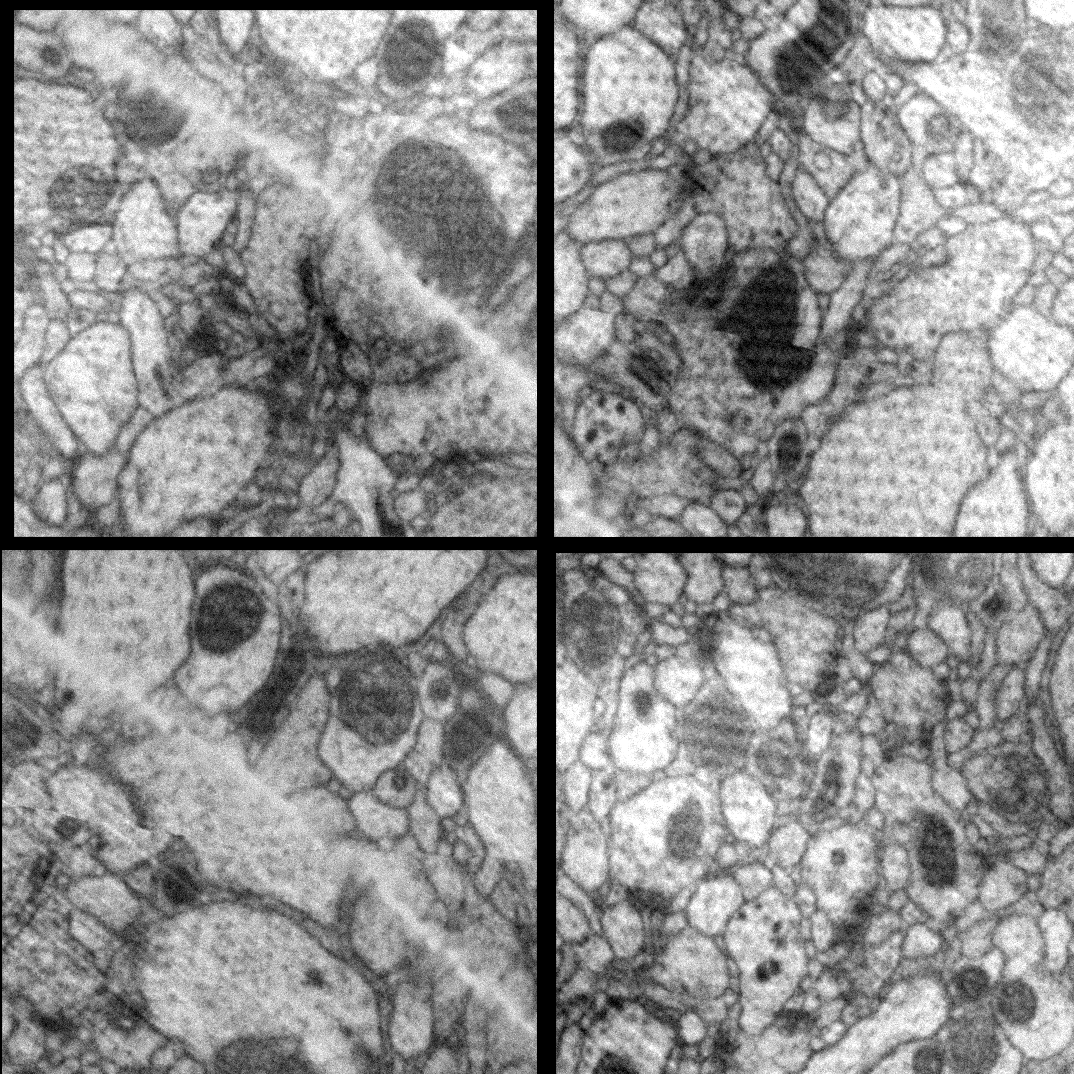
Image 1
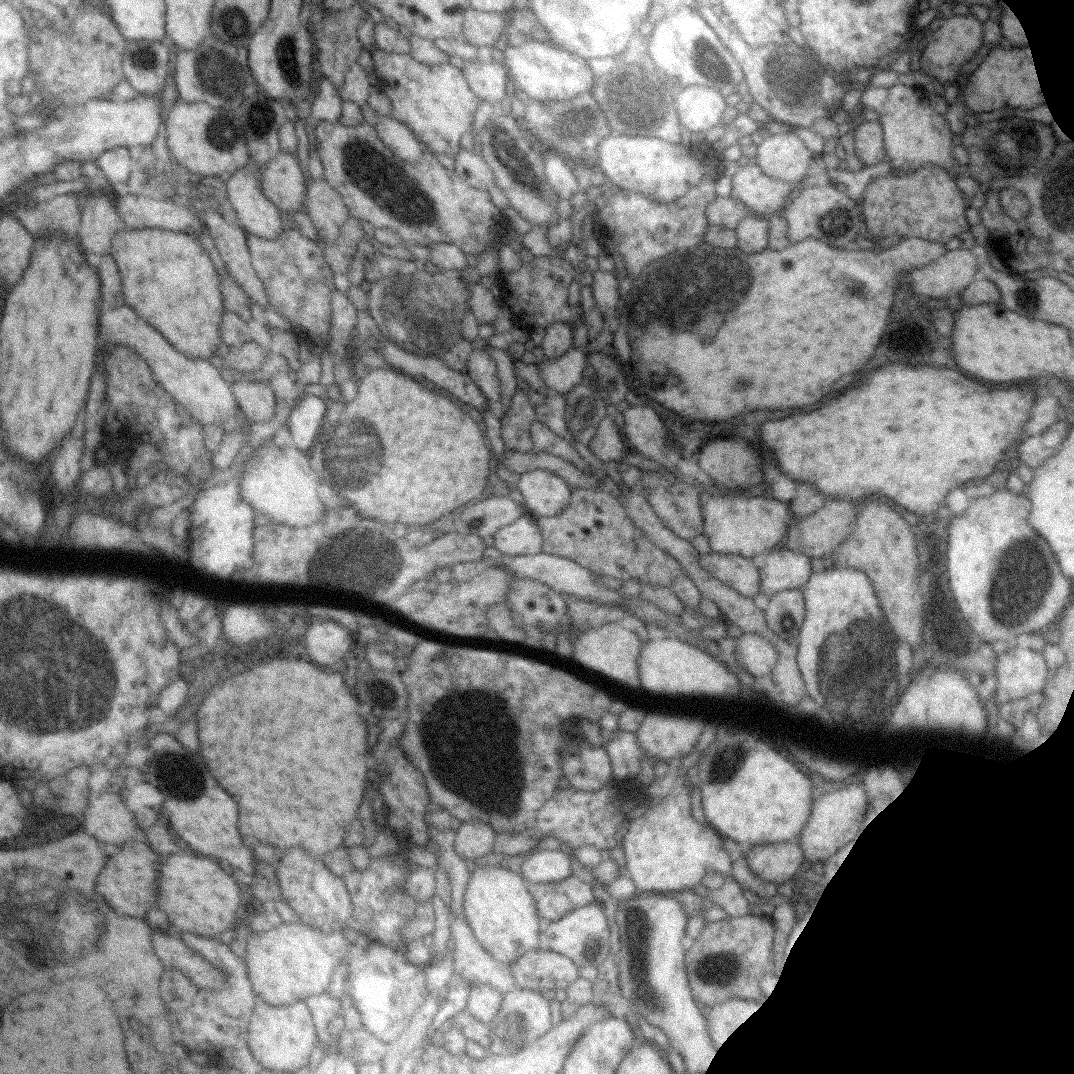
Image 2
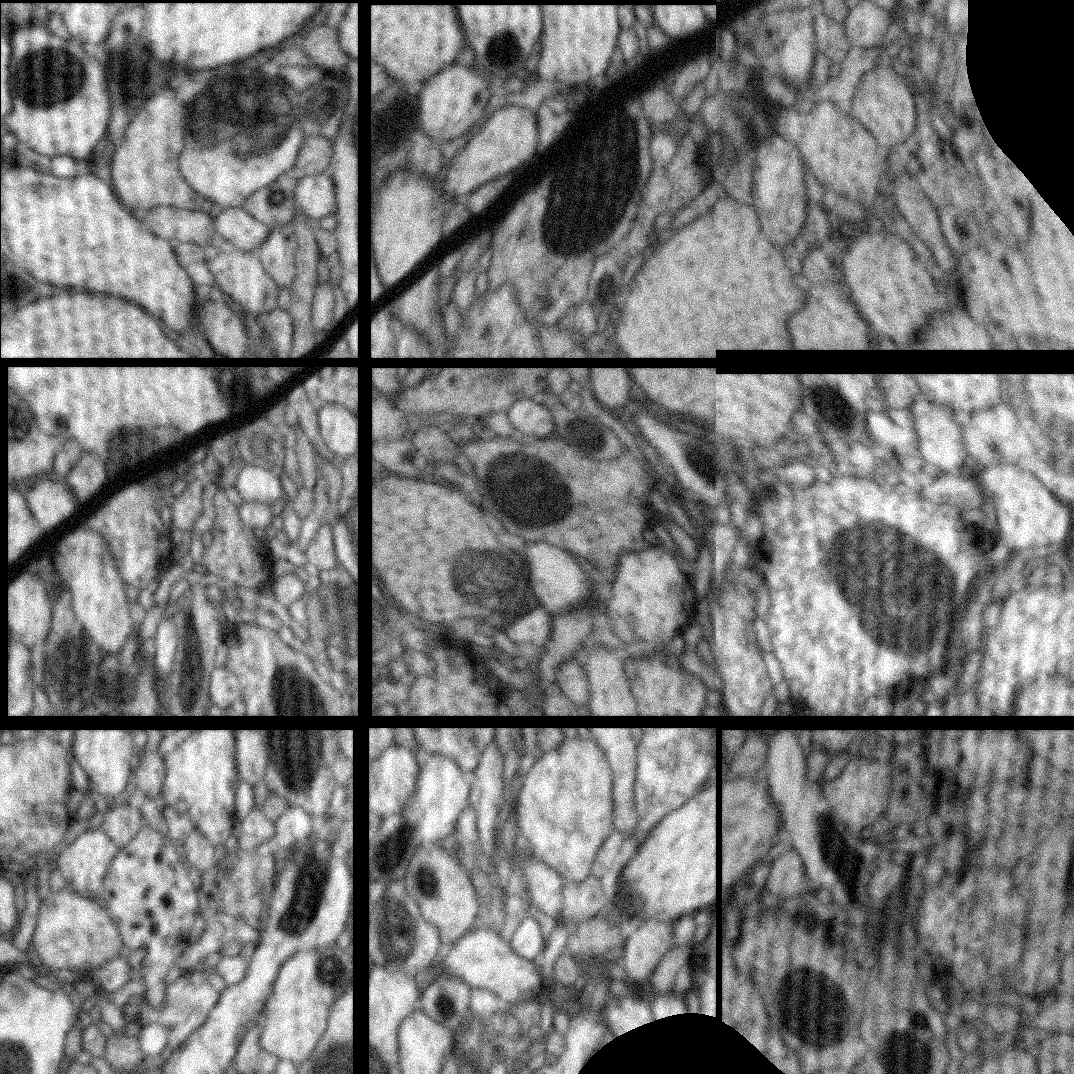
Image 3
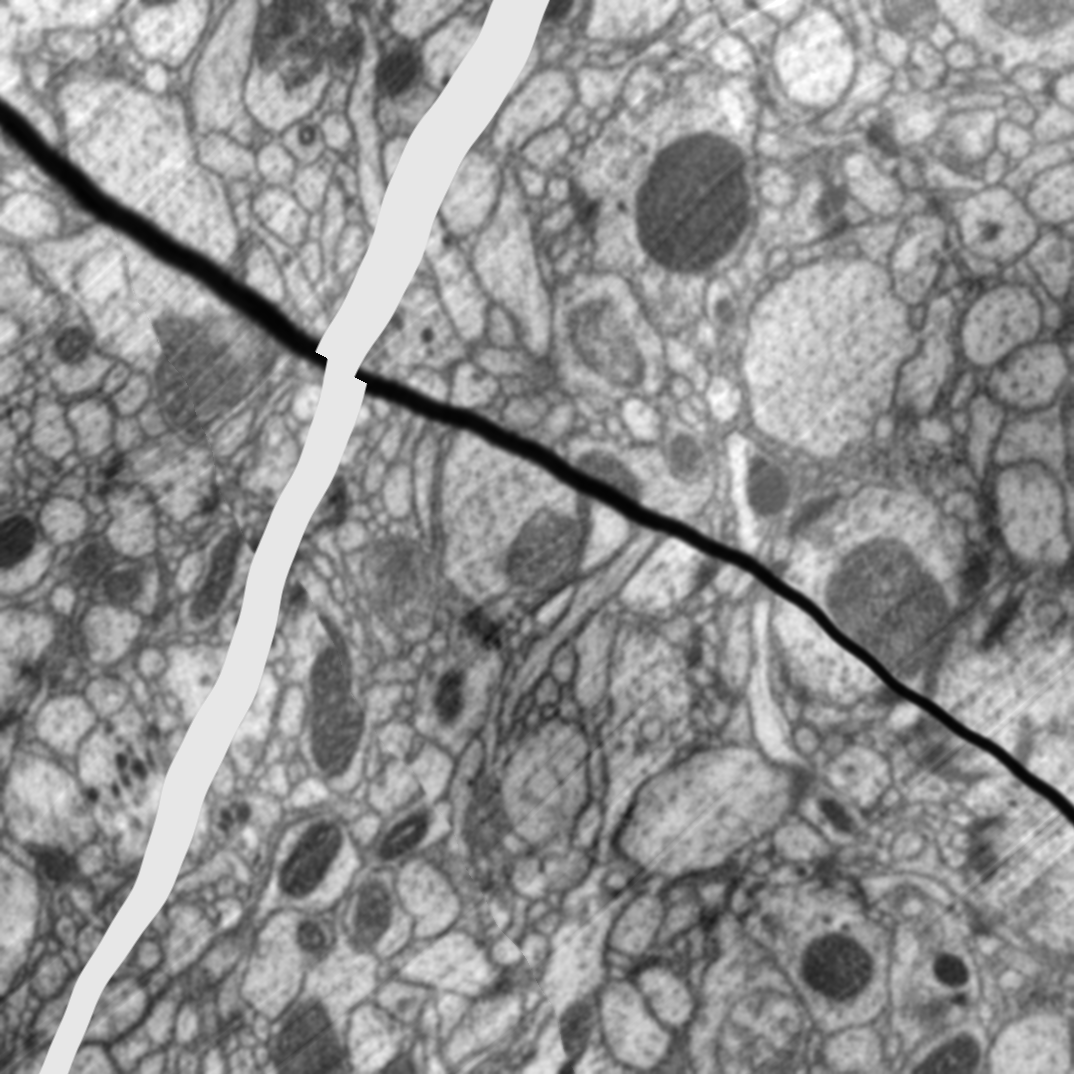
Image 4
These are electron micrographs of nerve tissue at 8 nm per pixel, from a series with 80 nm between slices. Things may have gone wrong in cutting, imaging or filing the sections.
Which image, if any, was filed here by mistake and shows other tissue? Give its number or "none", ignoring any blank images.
none

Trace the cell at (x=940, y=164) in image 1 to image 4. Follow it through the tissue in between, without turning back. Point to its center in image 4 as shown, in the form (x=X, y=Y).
(x=893, y=48)

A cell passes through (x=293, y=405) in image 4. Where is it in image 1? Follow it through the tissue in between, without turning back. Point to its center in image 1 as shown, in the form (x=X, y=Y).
(x=952, y=624)

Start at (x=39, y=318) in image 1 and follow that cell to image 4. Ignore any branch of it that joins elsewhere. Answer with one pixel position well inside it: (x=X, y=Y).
(x=462, y=791)

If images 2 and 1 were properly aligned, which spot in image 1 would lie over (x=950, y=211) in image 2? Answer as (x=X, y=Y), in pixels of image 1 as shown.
(x=32, y=931)

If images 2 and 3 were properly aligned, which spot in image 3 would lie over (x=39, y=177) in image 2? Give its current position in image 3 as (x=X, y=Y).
(x=588, y=981)

